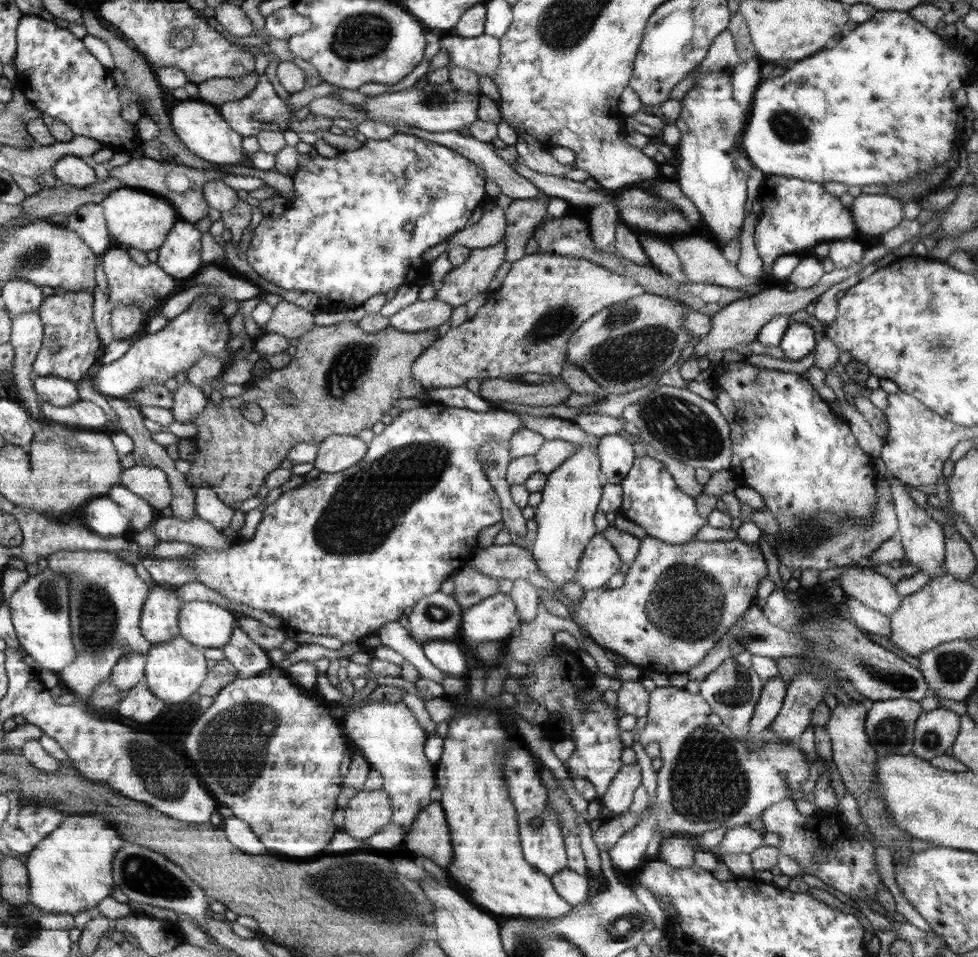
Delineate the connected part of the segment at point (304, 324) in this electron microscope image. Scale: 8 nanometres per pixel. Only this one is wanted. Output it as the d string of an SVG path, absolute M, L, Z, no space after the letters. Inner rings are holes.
M283 300L273 309L273 317L261 326L265 333L279 334L289 339L299 338L316 325L314 313L292 302Z

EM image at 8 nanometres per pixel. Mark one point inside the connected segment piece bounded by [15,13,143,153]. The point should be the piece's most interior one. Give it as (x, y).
(59, 76)

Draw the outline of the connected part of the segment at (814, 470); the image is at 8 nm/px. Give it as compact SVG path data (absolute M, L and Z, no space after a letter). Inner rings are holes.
M745 359L734 362L722 363L725 368L724 374L713 376L710 382L714 383L720 393L712 401L716 407L726 416L731 428L731 447L734 448L734 457L731 461L731 471L746 484L753 488L765 500L767 510L773 514L793 514L800 516L813 515L824 510L829 510L837 516L838 521L847 520L850 525L858 525L863 520L869 520L873 516L873 508L877 504L876 486L874 486L874 472L872 472L872 458L859 446L858 440L851 431L850 424L844 424L832 410L830 406L818 396L814 386L807 378L796 376L793 372L784 372L774 368L764 368L763 366L754 366Z

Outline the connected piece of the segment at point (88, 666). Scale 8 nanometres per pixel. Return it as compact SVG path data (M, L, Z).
M59 550L47 557L49 568L58 575L64 575L70 581L71 631L78 653L75 660L58 676L60 685L78 696L90 697L98 686L111 677L114 666L128 653L134 651L146 655L152 646L151 642L142 636L139 627L142 607L152 583L146 583L136 573L133 563L129 562L128 557L126 554L117 554L112 551L89 550L74 552Z

